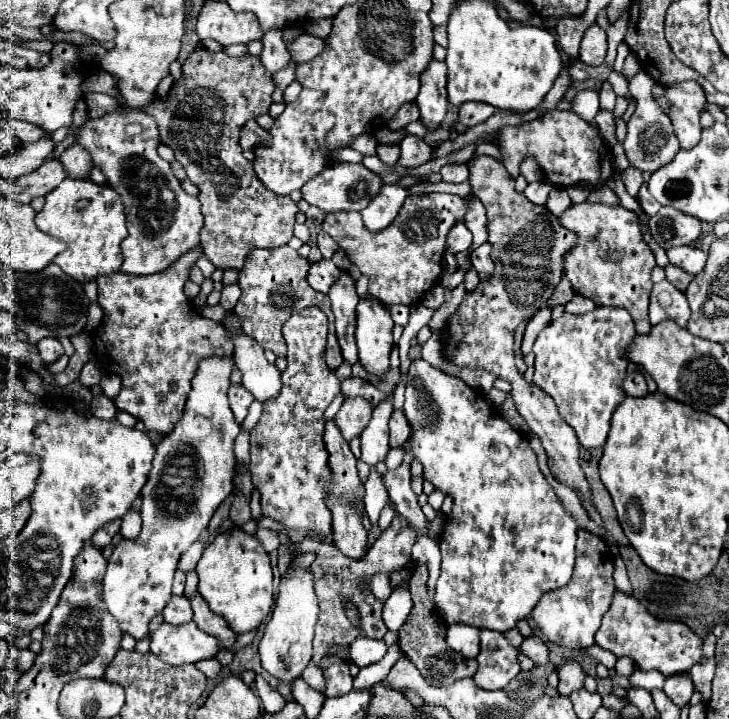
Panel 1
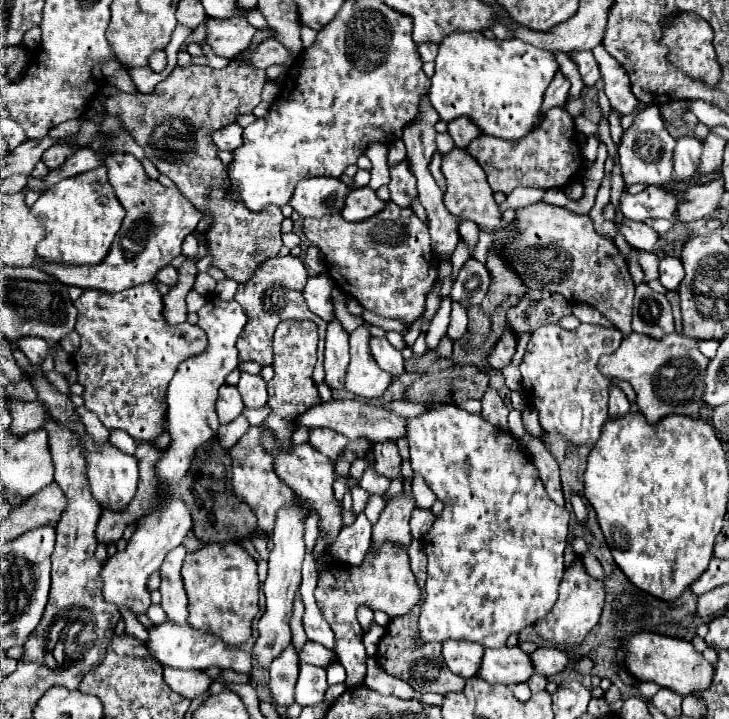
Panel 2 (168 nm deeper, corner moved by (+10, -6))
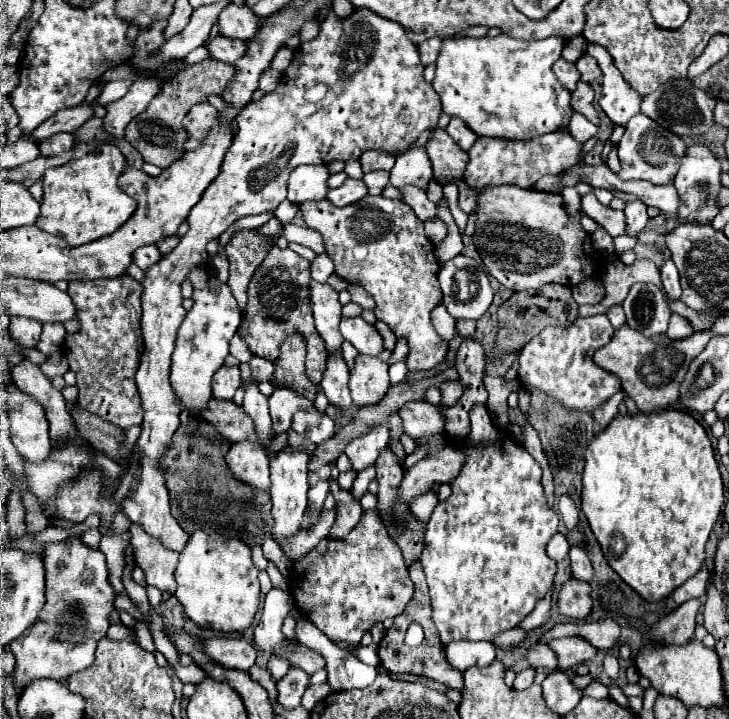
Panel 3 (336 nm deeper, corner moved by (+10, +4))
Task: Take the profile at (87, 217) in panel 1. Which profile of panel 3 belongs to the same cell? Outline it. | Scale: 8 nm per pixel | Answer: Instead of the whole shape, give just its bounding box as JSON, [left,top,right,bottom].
[36,144,136,246]

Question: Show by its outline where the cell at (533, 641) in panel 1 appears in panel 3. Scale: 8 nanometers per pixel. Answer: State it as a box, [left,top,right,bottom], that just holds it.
[548,636,596,670]

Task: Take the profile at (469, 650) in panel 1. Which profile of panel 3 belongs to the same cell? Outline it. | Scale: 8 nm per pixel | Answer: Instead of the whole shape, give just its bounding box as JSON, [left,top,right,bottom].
[446,640,494,672]

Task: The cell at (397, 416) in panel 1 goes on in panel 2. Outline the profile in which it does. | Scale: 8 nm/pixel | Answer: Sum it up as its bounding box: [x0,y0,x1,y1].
[372,442,402,480]

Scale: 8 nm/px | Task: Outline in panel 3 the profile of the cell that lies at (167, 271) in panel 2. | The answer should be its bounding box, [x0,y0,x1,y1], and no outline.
[134,244,162,270]

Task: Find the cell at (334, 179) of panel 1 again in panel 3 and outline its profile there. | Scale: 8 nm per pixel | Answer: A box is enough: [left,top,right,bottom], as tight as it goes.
[288,166,328,204]

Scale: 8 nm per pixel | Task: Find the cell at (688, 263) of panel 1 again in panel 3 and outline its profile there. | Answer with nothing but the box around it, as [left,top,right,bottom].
[660,260,682,300]

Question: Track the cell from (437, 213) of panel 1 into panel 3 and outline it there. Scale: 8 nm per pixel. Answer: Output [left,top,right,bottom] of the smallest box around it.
[298,196,448,370]

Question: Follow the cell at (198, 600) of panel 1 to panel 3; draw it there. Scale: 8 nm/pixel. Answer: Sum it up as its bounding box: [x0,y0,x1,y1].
[128,524,178,596]

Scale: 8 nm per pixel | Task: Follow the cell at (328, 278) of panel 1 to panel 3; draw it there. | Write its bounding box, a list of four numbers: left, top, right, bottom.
[310,282,342,352]

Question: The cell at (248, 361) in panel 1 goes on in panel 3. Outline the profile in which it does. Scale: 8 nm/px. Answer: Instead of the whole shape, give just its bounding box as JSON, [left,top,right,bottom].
[244,382,272,440]

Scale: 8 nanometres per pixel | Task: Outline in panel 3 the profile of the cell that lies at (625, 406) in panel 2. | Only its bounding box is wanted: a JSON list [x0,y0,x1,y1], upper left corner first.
[594,392,624,428]

